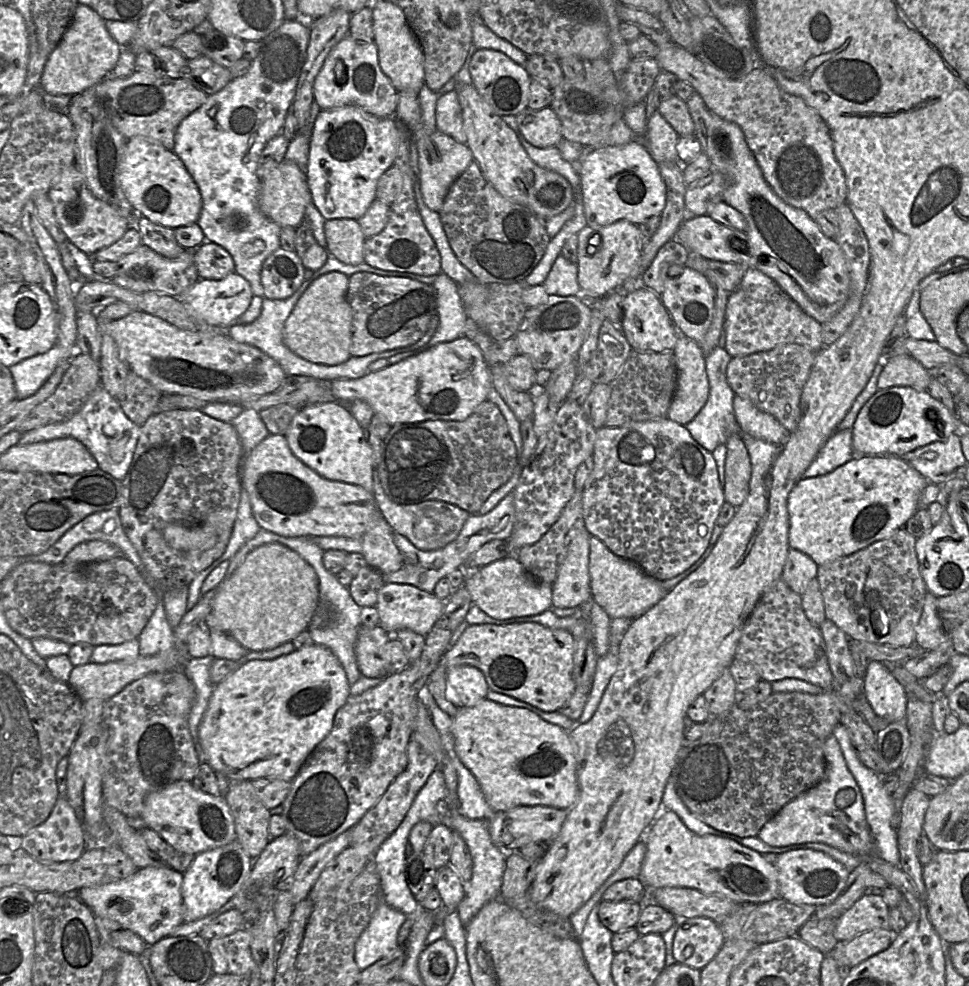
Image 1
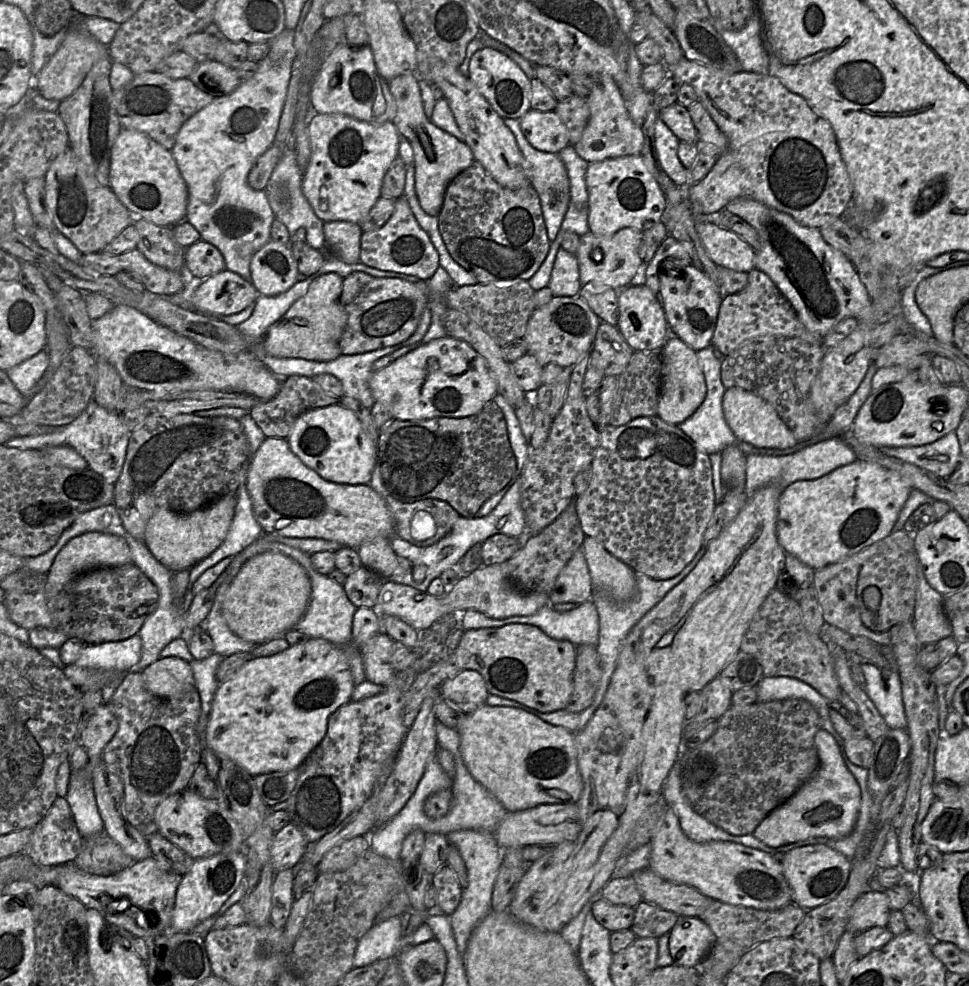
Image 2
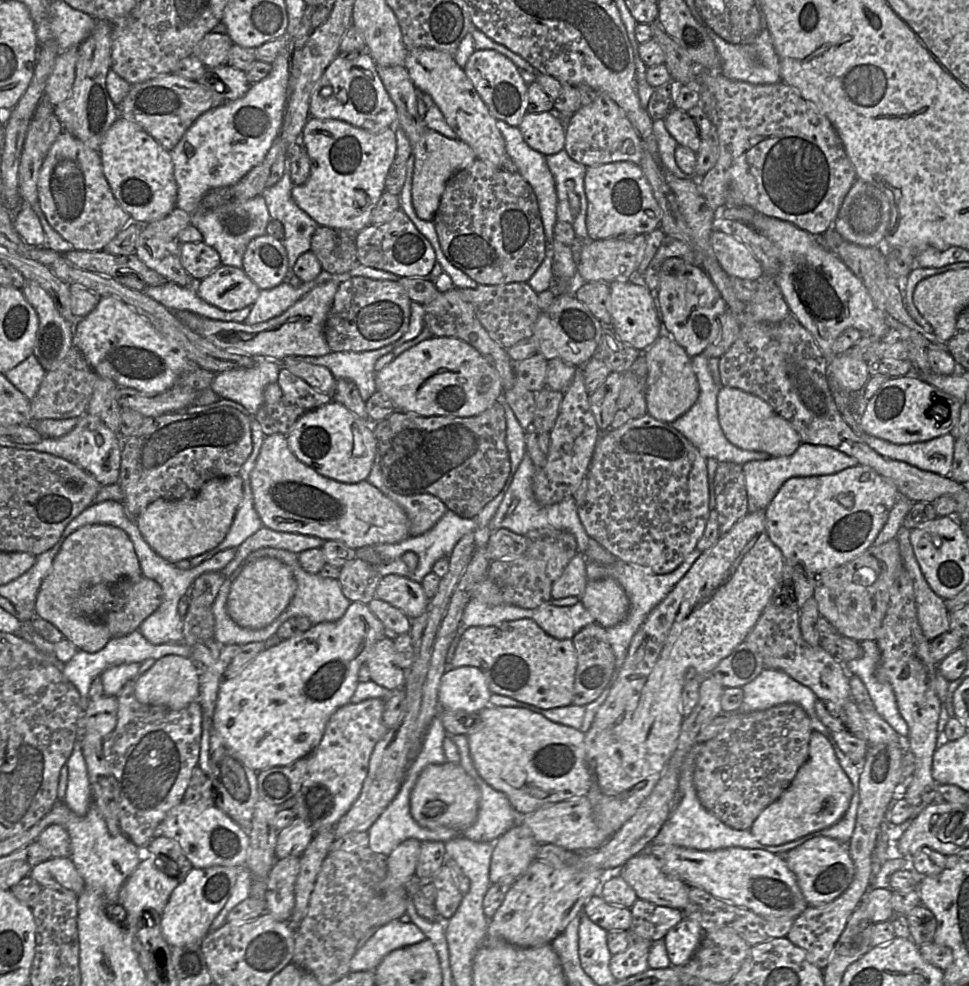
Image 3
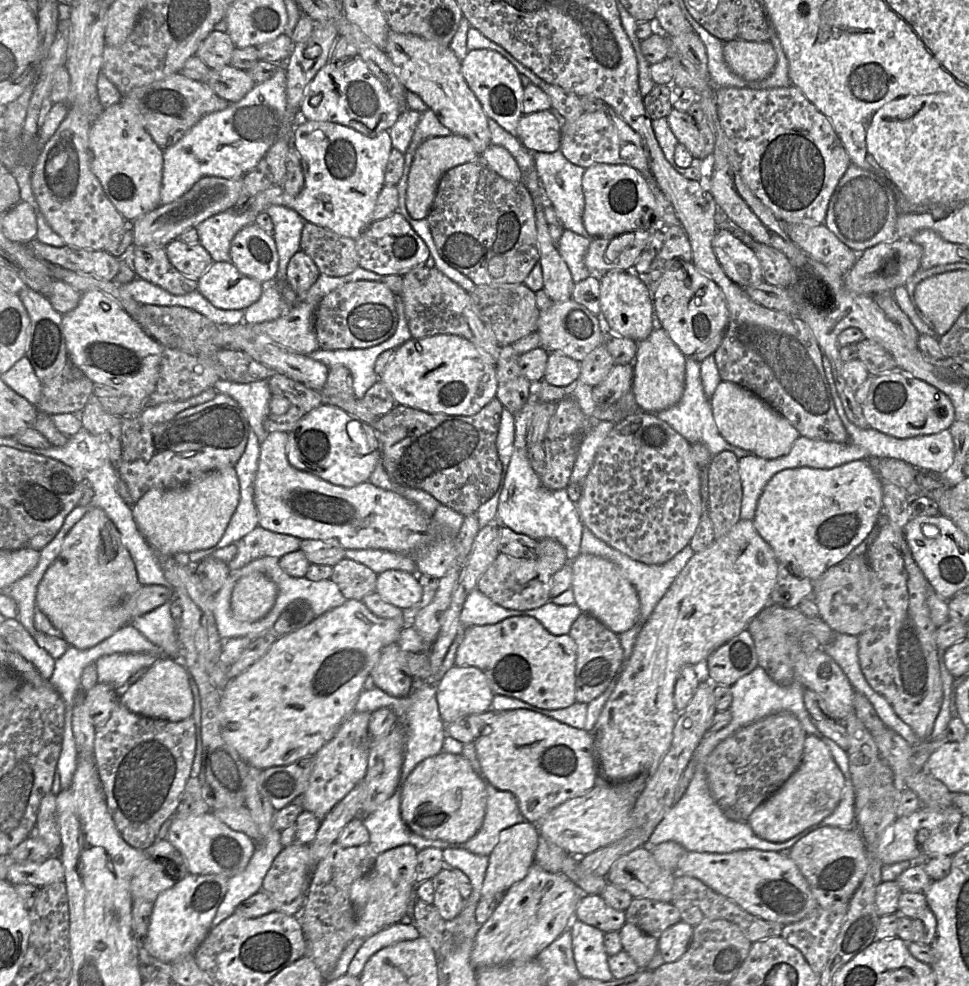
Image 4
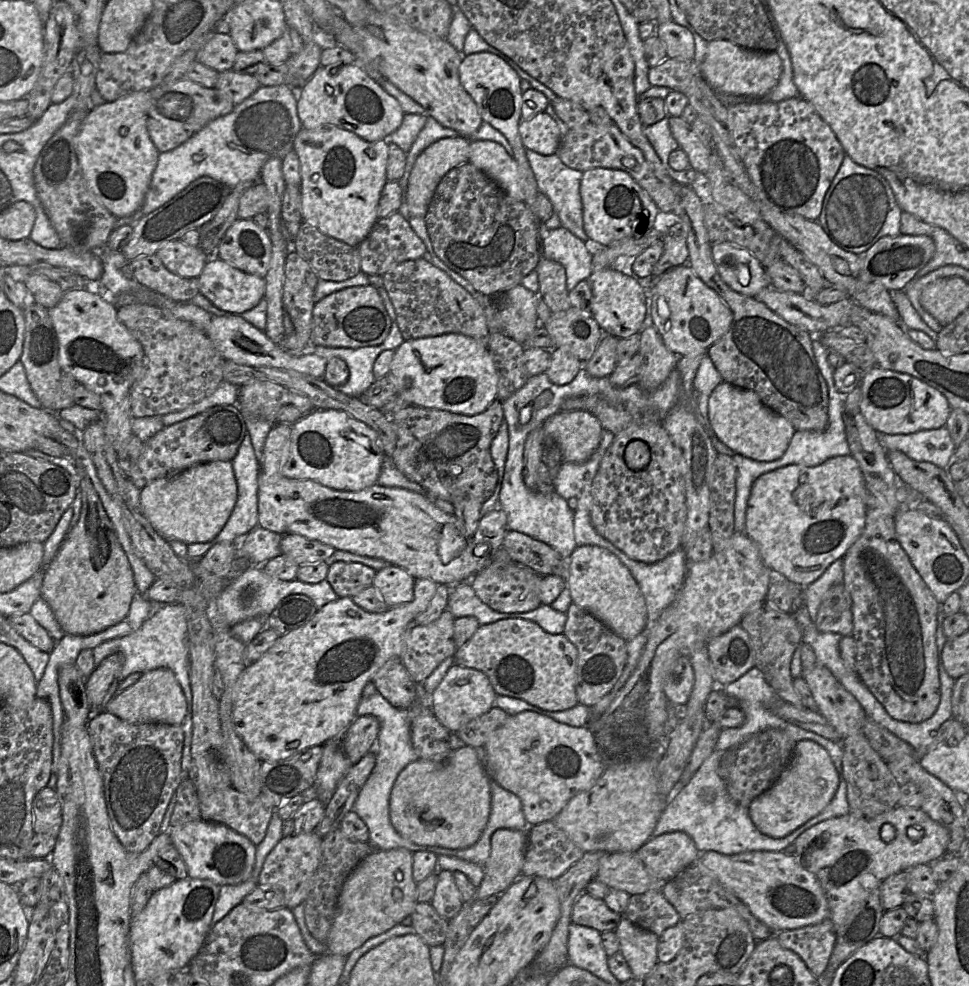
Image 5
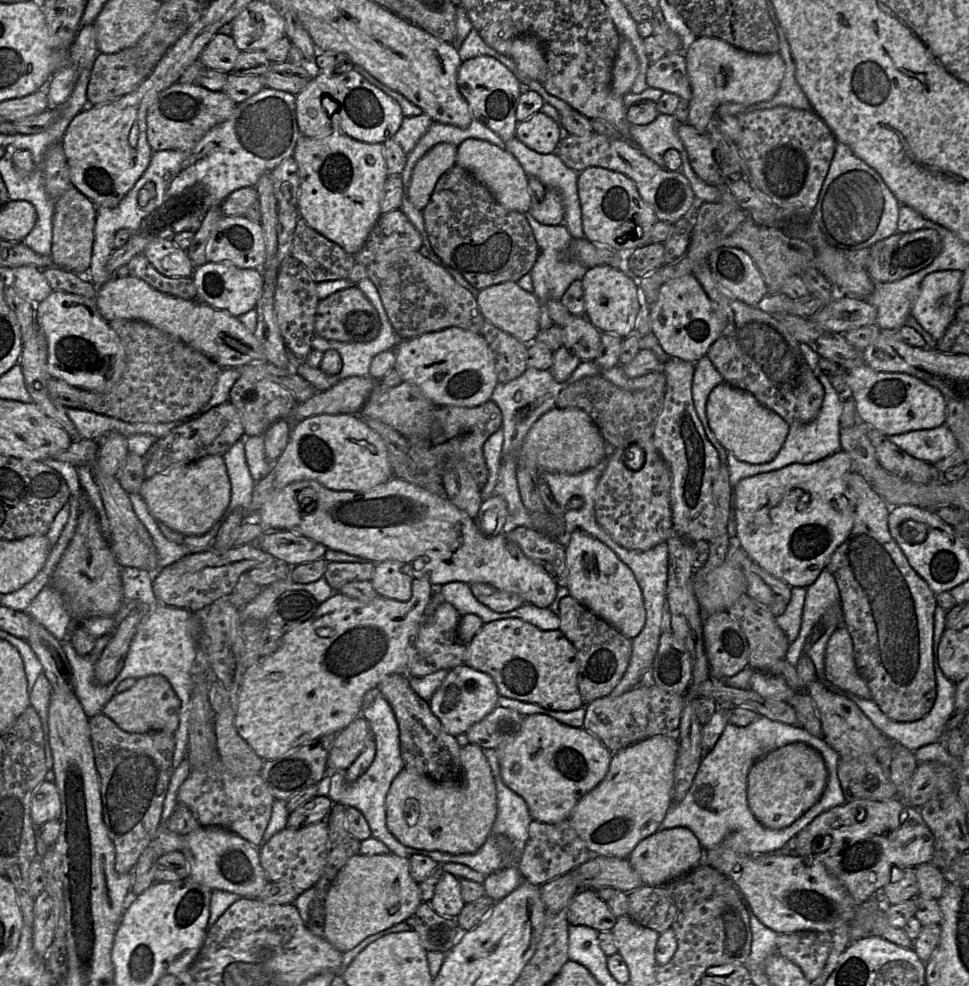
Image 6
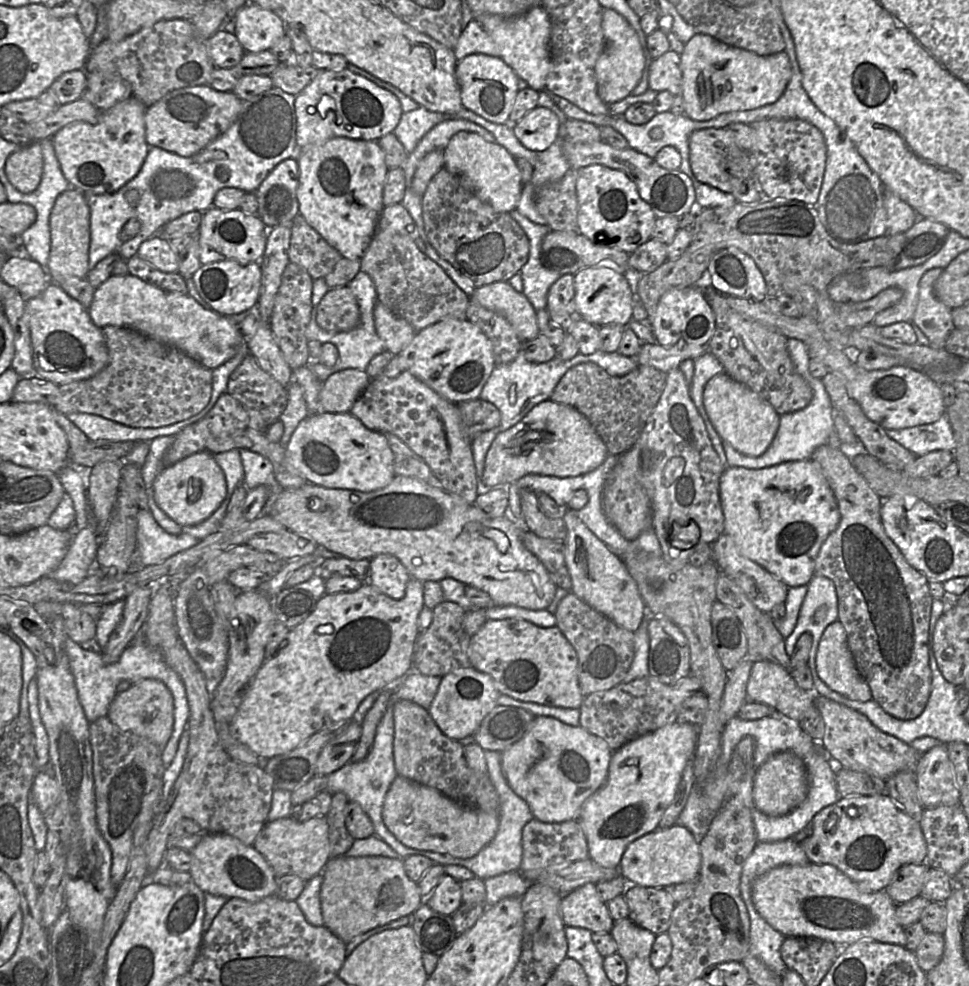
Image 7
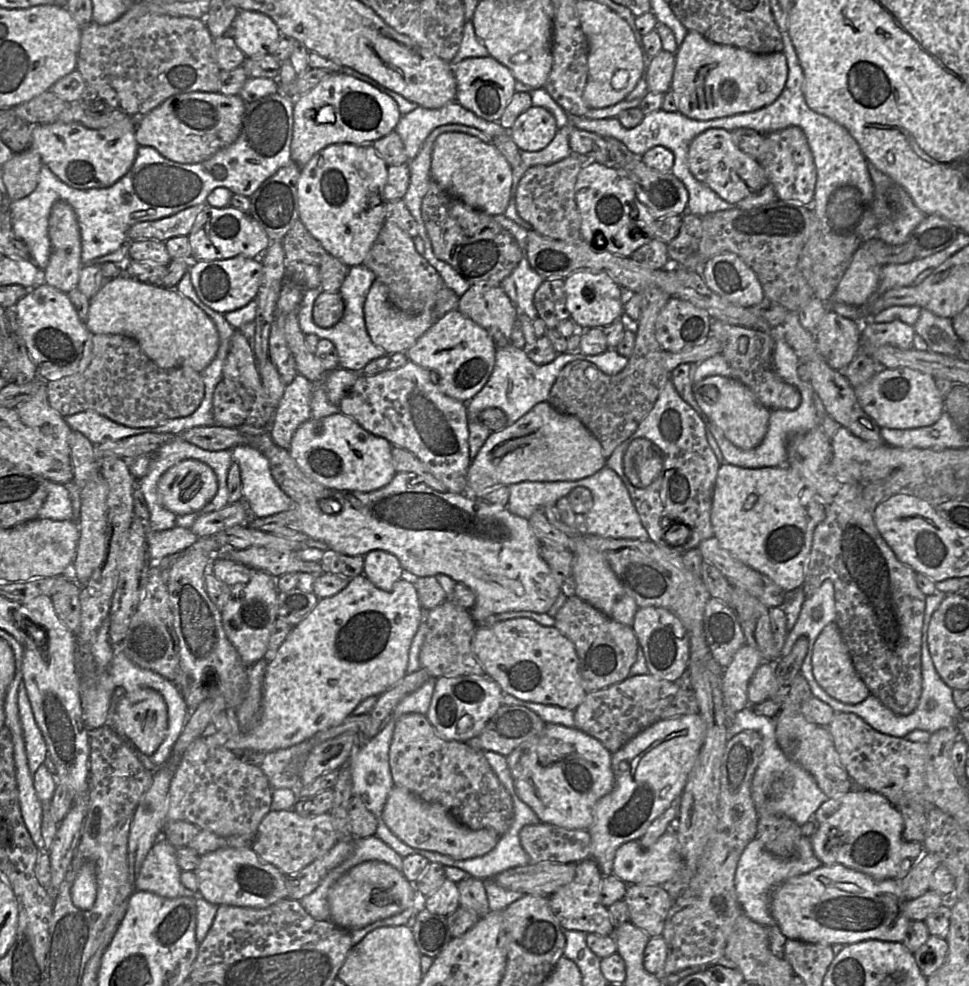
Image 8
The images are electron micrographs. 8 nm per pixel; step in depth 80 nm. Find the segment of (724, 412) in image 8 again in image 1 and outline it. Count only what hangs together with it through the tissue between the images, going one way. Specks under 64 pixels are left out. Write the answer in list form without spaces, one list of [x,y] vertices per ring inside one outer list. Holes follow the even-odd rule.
[[[736,394],[733,398],[733,410],[741,431],[755,438],[775,445],[783,445],[790,437],[791,432],[776,418]]]

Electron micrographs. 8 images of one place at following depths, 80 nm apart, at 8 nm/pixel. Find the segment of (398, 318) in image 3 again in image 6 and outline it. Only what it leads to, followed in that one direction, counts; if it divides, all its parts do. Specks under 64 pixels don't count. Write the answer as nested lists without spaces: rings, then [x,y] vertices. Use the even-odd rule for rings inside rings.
[[[356,285],[332,293],[317,305],[314,335],[340,342],[370,342],[378,336],[380,329],[377,310]]]

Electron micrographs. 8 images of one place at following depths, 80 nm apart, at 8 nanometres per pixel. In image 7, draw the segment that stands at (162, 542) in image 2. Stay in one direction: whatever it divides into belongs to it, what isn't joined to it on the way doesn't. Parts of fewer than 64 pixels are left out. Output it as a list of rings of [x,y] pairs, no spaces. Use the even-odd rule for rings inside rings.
[[[208,451],[198,452],[164,468],[153,482],[159,508],[180,526],[196,525],[208,519],[223,502],[227,484],[222,469]]]

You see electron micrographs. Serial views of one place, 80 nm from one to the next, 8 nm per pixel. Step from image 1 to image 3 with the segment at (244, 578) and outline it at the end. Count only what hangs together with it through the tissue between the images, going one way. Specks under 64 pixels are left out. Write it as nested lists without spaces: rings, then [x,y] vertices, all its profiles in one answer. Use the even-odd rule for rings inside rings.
[[[275,558],[243,562],[242,570],[230,587],[227,612],[243,628],[262,629],[271,624],[290,604],[297,584],[290,568]]]

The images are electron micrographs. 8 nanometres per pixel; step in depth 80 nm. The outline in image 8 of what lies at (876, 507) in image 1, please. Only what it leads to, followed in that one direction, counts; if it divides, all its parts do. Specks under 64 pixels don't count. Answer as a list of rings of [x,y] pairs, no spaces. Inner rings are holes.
[[[720,464],[713,491],[713,536],[732,556],[772,579],[784,592],[801,588],[816,526],[825,518],[818,494],[788,465],[742,468]]]

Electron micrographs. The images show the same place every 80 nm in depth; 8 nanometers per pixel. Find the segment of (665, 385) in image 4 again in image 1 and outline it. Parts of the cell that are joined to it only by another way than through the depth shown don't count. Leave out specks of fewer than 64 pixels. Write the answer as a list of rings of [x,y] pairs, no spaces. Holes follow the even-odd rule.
[[[682,335],[671,353],[675,360],[677,381],[667,418],[686,425],[699,413],[709,396],[705,358],[699,344]]]

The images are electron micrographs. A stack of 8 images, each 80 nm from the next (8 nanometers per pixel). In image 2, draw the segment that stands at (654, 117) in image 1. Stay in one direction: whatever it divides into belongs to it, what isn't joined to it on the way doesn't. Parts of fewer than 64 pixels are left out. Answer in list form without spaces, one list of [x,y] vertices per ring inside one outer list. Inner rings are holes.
[[[659,117],[655,121],[654,137],[661,168],[678,187],[687,187],[690,184],[688,171],[677,155],[680,141]]]

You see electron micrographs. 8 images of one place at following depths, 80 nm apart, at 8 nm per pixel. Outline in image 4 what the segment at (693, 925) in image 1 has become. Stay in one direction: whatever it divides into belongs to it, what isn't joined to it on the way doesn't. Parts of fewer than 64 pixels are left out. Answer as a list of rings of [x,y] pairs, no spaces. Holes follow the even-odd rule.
[[[679,921],[667,928],[658,939],[658,951],[665,963],[677,961],[687,950],[693,934],[693,927]]]

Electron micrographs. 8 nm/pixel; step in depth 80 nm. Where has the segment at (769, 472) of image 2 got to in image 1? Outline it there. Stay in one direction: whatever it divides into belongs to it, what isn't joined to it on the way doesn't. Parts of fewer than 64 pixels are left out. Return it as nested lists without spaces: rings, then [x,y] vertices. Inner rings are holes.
[[[852,428],[835,432],[822,446],[803,478],[825,475],[854,458]],[[741,431],[741,438],[750,457],[751,477],[749,489],[753,489],[770,470],[782,445],[775,445],[755,438],[743,431]]]

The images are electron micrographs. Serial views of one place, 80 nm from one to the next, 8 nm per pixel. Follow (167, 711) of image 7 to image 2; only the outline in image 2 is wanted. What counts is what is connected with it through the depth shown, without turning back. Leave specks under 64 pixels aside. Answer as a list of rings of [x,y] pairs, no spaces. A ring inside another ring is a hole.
[[[161,657],[141,671],[146,689],[165,699],[177,699],[196,689],[190,663],[178,657]]]

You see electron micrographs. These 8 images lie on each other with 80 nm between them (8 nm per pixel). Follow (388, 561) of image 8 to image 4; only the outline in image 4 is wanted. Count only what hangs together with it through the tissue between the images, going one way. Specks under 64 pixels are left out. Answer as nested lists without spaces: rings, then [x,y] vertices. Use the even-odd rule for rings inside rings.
[[[386,570],[378,574],[376,592],[383,600],[405,613],[413,612],[422,598],[418,574],[401,570]]]

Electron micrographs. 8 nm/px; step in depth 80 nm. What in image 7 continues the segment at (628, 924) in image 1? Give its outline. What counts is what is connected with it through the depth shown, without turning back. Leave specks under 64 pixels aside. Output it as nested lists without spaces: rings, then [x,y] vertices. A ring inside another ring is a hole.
[[[586,883],[562,895],[560,914],[565,926],[587,929],[592,933],[610,933],[614,925],[614,920],[609,913],[607,904],[599,897],[597,886],[594,883]]]

